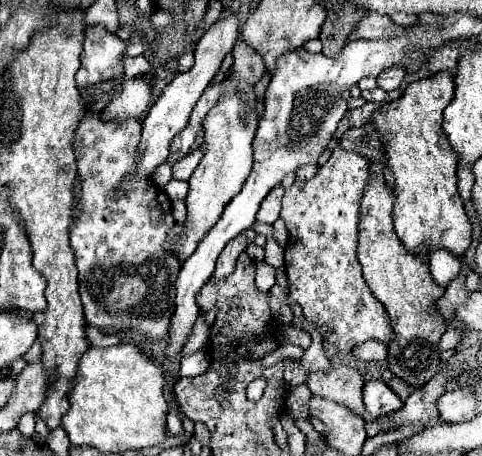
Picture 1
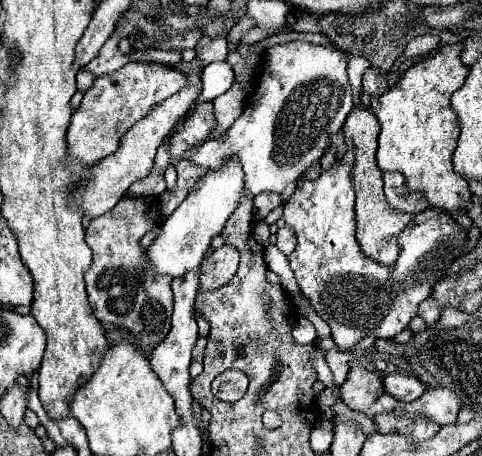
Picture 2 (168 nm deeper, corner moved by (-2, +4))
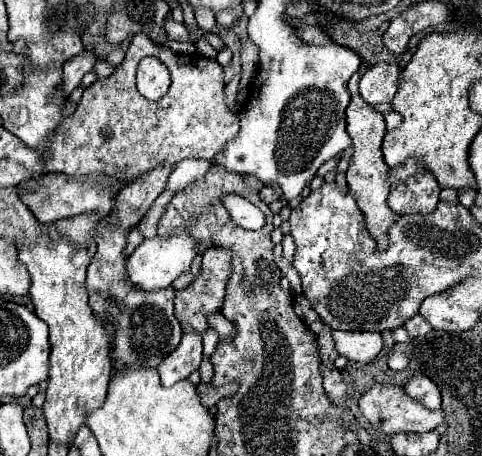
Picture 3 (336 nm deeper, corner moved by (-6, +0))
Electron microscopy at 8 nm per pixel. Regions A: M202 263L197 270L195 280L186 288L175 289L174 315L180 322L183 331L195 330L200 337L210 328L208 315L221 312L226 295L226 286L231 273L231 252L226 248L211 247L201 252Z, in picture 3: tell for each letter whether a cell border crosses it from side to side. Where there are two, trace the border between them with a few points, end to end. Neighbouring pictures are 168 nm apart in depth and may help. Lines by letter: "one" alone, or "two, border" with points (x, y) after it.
A: one

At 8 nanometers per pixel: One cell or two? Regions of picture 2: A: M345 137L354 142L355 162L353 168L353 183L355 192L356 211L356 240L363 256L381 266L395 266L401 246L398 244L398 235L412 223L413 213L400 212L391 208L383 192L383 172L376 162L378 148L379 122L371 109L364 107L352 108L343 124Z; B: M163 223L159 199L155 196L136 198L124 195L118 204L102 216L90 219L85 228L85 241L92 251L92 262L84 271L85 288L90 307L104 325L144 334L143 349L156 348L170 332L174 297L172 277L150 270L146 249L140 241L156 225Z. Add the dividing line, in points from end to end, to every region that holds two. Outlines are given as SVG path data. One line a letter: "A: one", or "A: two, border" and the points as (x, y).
A: one
B: one

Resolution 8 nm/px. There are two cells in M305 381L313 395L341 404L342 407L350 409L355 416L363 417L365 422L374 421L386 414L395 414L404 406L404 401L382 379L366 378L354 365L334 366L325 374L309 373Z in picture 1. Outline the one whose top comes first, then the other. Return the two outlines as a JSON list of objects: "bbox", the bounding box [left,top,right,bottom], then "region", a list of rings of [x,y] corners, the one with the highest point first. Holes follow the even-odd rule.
[{"bbox":[305,366,366,417],"region":[[[334,366],[325,374],[309,373],[305,381],[313,395],[341,404],[355,416],[363,417],[366,376],[356,366]]]},{"bbox":[363,378,404,422],"region":[[[366,378],[363,401],[365,407],[363,420],[365,422],[374,421],[386,414],[395,414],[404,406],[404,401],[382,379]]]}]

